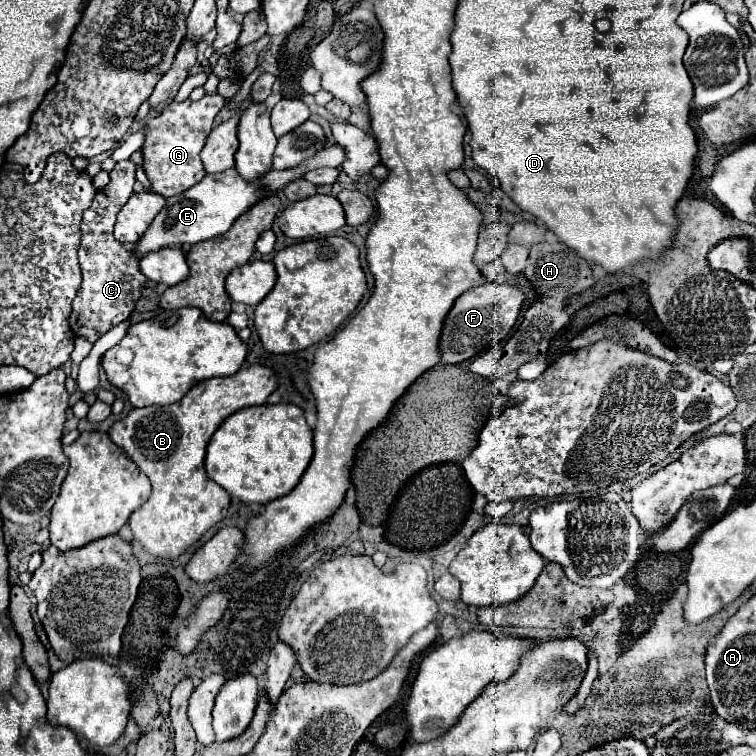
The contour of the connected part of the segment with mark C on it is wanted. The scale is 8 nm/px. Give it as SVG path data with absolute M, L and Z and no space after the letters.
M131 159L117 161L115 169L111 171L109 185L103 187L101 191L105 197L94 197L91 207L83 213L83 221L81 221L83 239L79 249L83 283L73 299L73 313L69 323L75 335L87 337L87 341L91 343L95 343L101 335L105 335L121 321L129 319L135 301L139 299L141 289L147 283L147 279L139 271L139 261L131 257L131 251L127 251L119 241L113 239L115 215L131 197L133 183L135 183L135 163Z

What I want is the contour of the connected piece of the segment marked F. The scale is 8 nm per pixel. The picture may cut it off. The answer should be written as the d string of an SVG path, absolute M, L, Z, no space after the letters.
M487 281L463 293L451 307L451 313L445 317L443 333L439 337L439 353L441 353L439 363L455 365L467 361L475 355L481 355L491 343L505 339L507 327L511 329L517 321L521 303L523 303L523 293L507 283L501 285L501 283Z

